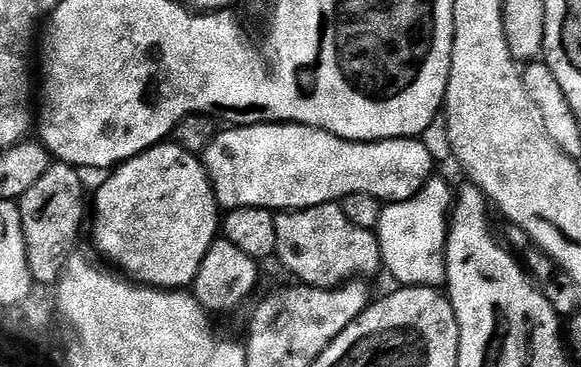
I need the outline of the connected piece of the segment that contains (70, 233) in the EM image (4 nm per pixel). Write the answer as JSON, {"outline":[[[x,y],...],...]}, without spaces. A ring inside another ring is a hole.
{"outline":[[[54,163],[47,174],[43,174],[43,178],[39,178],[39,182],[35,182],[35,186],[20,198],[27,266],[33,275],[34,285],[56,285],[67,262],[75,255],[76,248],[73,247],[77,244],[77,234],[81,230],[81,222],[87,218],[87,200],[85,204],[81,176],[82,173],[70,165]]]}

